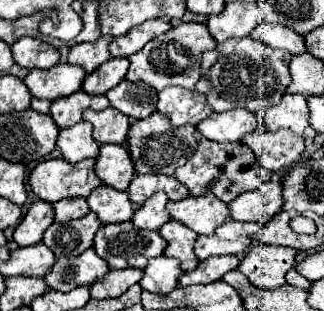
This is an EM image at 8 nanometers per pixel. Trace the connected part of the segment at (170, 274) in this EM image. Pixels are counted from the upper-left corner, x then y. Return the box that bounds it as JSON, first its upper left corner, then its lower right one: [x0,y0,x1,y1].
[140,255,182,295]

